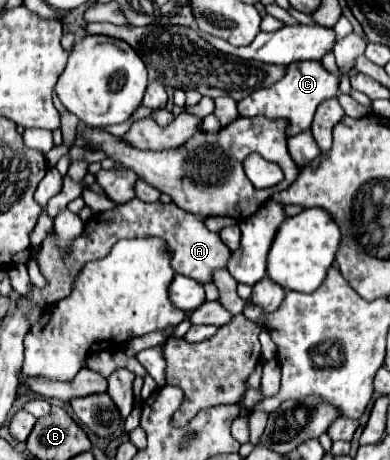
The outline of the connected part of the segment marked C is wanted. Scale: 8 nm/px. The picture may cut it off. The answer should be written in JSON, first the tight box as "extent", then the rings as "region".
{"extent":[237,61,339,135],"region":[[[297,61],[297,63],[287,65],[283,79],[273,83],[269,89],[261,89],[245,97],[243,101],[237,103],[237,109],[241,117],[265,115],[269,119],[287,119],[289,121],[287,135],[297,135],[311,127],[317,105],[325,99],[337,97],[337,89],[339,89],[339,77],[329,73],[321,65],[321,61]]]}

